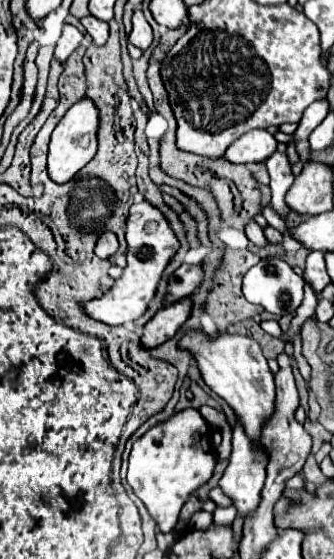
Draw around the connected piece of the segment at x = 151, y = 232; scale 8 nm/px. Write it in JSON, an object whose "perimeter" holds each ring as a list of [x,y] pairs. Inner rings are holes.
{"perimeter":[[[146,200],[136,202],[128,212],[126,242],[128,242],[126,268],[122,270],[122,276],[118,280],[114,280],[114,284],[108,292],[104,292],[100,298],[94,298],[82,306],[84,314],[88,314],[90,318],[104,322],[108,326],[122,326],[126,322],[140,318],[146,312],[150,300],[154,298],[154,292],[156,292],[156,286],[160,282],[164,268],[168,266],[170,258],[174,256],[174,252],[180,246],[170,224],[162,216],[162,212],[156,210],[152,204],[148,204]]]}

